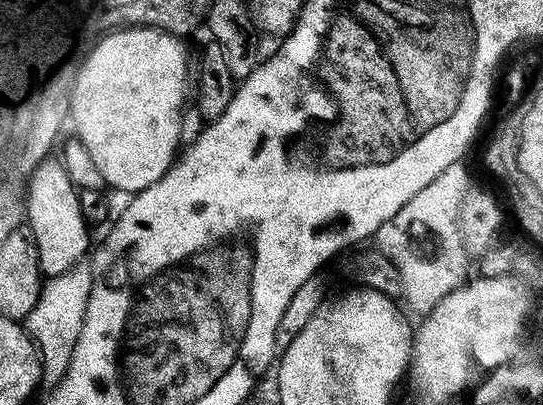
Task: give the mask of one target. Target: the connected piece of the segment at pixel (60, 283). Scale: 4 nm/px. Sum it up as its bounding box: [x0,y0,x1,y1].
[26,263,92,382]

